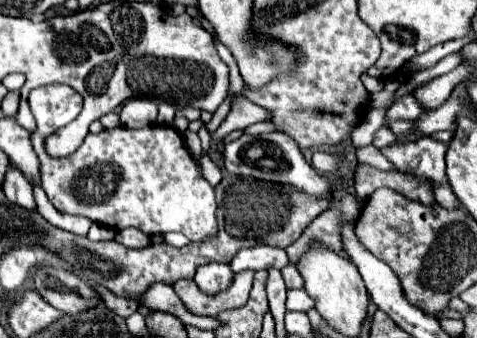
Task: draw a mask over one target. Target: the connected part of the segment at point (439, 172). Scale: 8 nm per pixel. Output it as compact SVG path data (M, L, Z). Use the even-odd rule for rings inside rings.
M423 137L405 145L393 145L381 149L381 153L403 173L413 173L429 179L435 185L435 201L447 209L459 207L455 193L451 191L445 175L447 145L433 137Z

